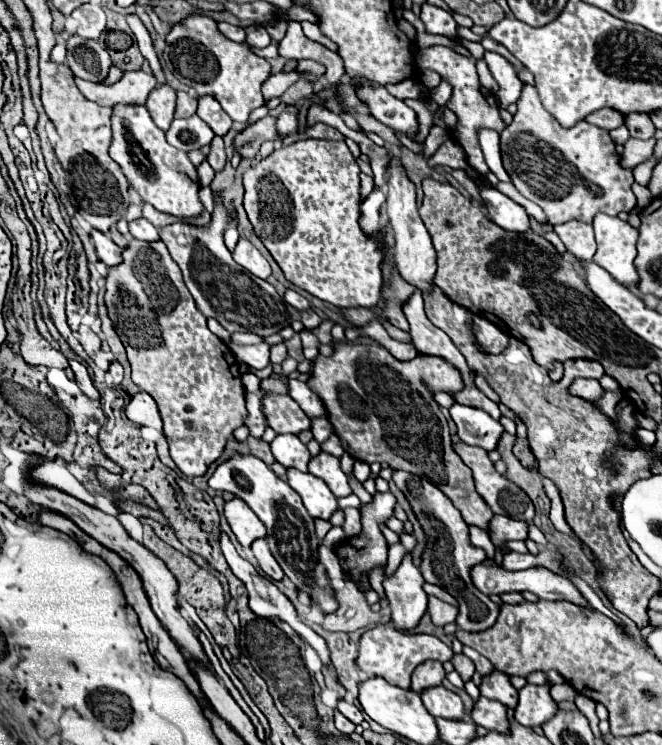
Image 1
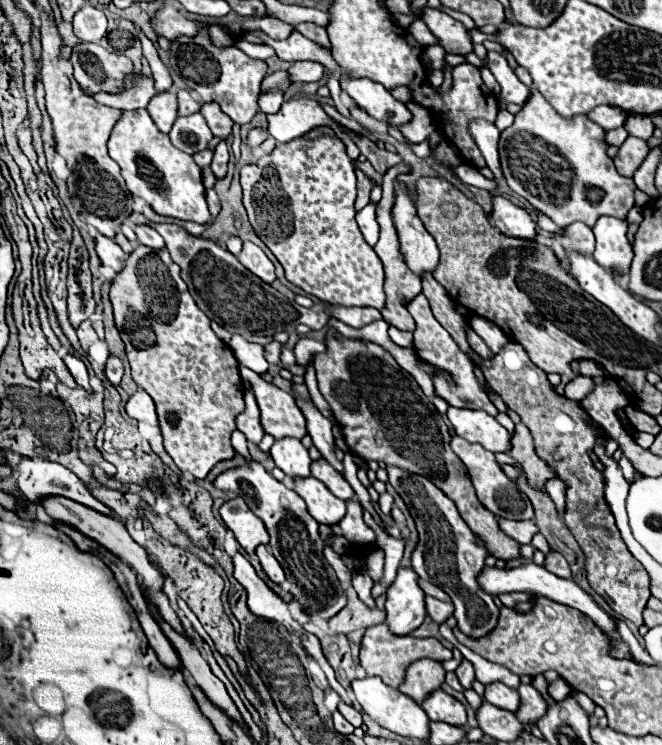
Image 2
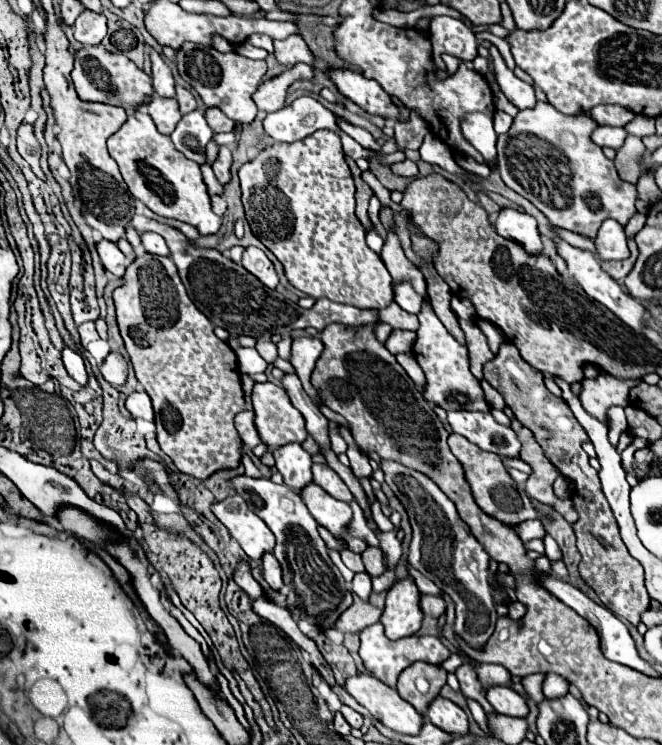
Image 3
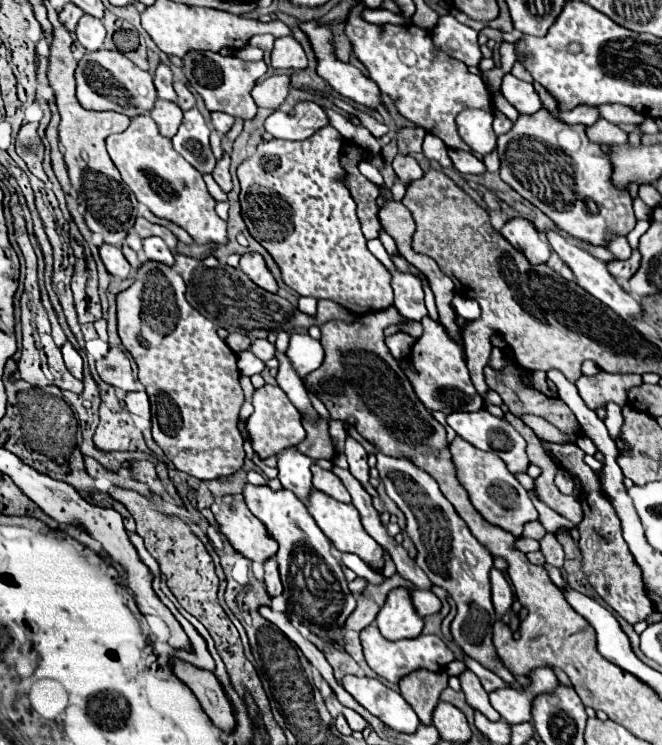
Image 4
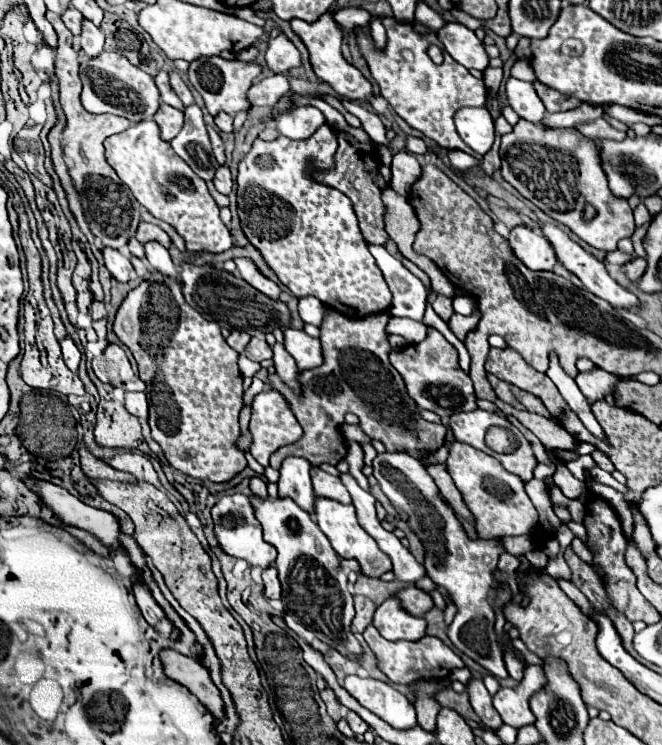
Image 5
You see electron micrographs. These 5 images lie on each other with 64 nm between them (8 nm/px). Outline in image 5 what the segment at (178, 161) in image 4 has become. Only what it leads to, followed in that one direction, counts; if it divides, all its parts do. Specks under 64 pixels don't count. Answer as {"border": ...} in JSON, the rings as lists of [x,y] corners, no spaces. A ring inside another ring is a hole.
{"border":[[[142,120],[122,134],[114,134],[104,142],[106,162],[116,170],[118,178],[130,188],[134,198],[154,216],[168,222],[186,242],[188,252],[220,254],[232,246],[230,232],[220,220],[220,208],[210,196],[206,182],[176,156],[170,142],[160,140],[158,124]]]}

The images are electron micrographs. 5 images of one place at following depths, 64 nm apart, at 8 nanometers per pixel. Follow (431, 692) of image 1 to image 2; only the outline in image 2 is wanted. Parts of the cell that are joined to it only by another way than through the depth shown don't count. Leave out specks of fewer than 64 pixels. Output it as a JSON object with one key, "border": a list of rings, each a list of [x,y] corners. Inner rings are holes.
{"border":[[[436,690],[434,694],[430,694],[424,700],[422,710],[428,714],[428,718],[432,722],[446,722],[450,726],[460,726],[460,728],[466,726],[466,710],[464,710],[464,706],[456,698],[448,696],[442,690]]]}

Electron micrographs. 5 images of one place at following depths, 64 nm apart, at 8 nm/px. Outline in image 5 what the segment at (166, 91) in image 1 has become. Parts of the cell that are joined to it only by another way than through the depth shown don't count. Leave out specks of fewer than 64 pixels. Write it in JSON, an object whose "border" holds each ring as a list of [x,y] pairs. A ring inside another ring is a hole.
{"border":[[[160,104],[158,112],[154,114],[154,122],[160,126],[160,132],[162,132],[162,140],[170,142],[180,130],[182,130],[182,124],[184,124],[184,114],[168,104]]]}

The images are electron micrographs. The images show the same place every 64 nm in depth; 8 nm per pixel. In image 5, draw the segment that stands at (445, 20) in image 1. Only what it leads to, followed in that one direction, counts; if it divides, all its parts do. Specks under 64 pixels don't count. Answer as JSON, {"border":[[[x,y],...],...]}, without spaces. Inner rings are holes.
{"border":[[[448,22],[440,32],[438,32],[446,52],[464,68],[468,70],[480,70],[484,72],[488,68],[488,54],[484,50],[482,40],[476,38],[476,34],[458,24],[458,22]]]}

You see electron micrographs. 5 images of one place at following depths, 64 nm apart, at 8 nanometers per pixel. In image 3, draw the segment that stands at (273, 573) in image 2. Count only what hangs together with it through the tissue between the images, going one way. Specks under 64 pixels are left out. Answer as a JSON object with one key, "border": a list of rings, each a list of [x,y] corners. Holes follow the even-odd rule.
{"border":[[[266,554],[262,558],[262,564],[264,564],[264,574],[262,576],[268,582],[268,586],[272,590],[280,590],[282,588],[282,570],[280,570],[278,560],[272,554]]]}

